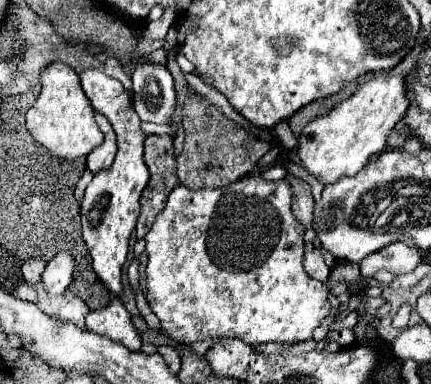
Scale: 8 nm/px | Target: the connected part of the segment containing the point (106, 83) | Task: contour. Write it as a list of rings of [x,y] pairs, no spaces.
[[[84,69],[80,73],[80,81],[94,111],[102,113],[110,121],[118,137],[118,155],[112,167],[94,175],[94,179],[86,187],[80,215],[82,215],[82,237],[92,257],[92,267],[96,275],[100,277],[100,281],[104,283],[104,287],[120,297],[122,295],[122,281],[120,281],[122,265],[128,255],[130,233],[134,231],[136,217],[140,213],[140,195],[150,175],[142,159],[144,133],[140,129],[140,119],[132,107],[132,97],[118,79],[108,77],[106,73],[98,69]]]

